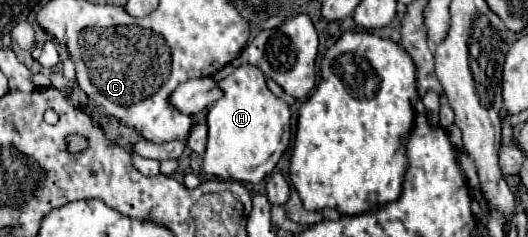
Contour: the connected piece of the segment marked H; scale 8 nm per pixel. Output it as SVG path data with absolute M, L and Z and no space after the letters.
M241 65L235 73L219 81L219 85L223 97L207 113L209 143L203 155L203 171L219 179L259 183L273 173L277 161L289 147L289 105L269 91L261 69L253 65Z

